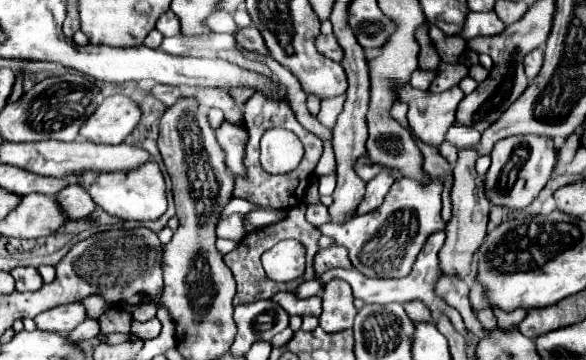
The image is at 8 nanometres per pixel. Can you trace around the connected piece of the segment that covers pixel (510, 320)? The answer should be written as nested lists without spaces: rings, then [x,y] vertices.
[[[492,309],[496,319],[498,319],[498,327],[500,331],[512,331],[512,327],[518,327],[518,323],[526,317],[526,309],[516,309],[512,313],[504,313],[500,309]]]

